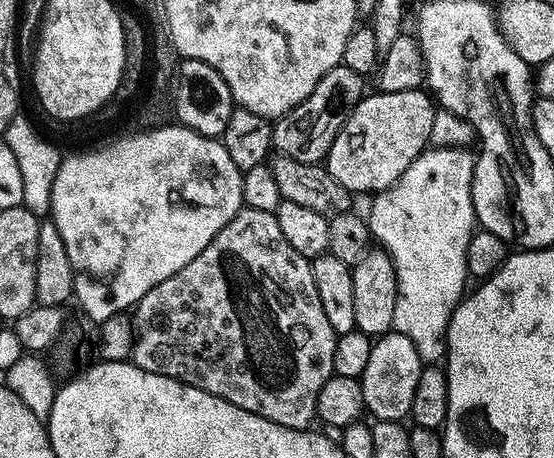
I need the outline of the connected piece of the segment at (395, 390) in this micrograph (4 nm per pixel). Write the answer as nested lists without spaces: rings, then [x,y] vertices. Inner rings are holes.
[[[394,330],[383,333],[372,343],[367,360],[363,363],[363,375],[358,377],[361,386],[361,394],[363,395],[363,406],[368,413],[372,412],[372,417],[381,420],[397,420],[402,421],[403,415],[406,417],[411,410],[411,403],[415,397],[417,388],[417,378],[421,367],[421,357],[417,346],[413,346],[413,342],[409,342],[409,338],[405,338],[405,334]]]

